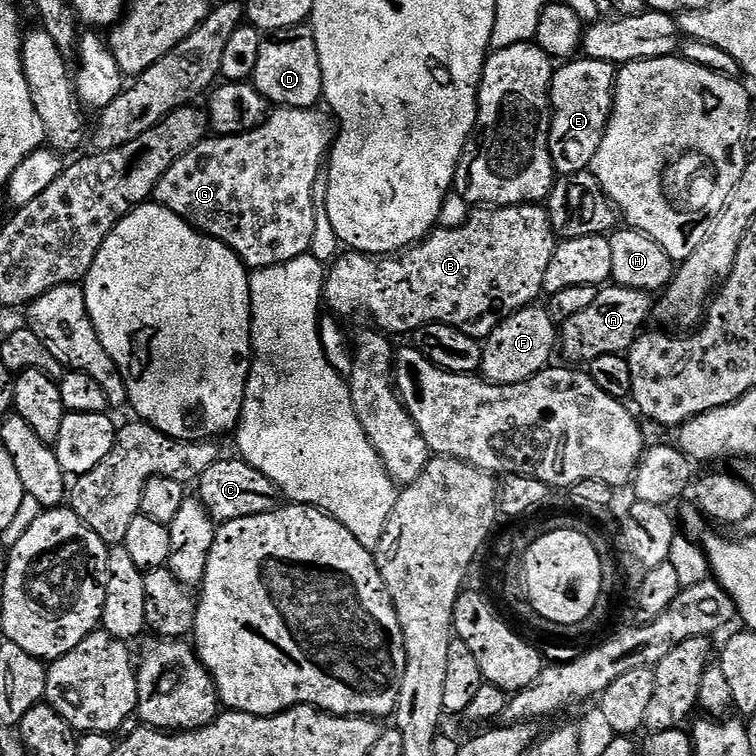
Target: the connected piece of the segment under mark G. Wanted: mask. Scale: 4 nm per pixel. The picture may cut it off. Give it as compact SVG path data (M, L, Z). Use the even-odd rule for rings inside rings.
M277 107L269 115L268 119L260 124L254 130L244 132L240 136L216 136L215 138L206 138L194 150L182 154L162 174L154 193L155 203L161 204L163 208L169 208L174 214L178 214L182 219L188 221L193 228L204 233L205 236L212 236L220 240L228 248L236 251L236 255L244 261L249 269L257 270L266 267L273 267L276 264L288 263L300 256L307 256L311 253L312 243L315 234L315 206L314 206L314 182L317 181L318 172L326 164L326 157L330 152L330 132L328 136L328 120L316 108L281 108Z

